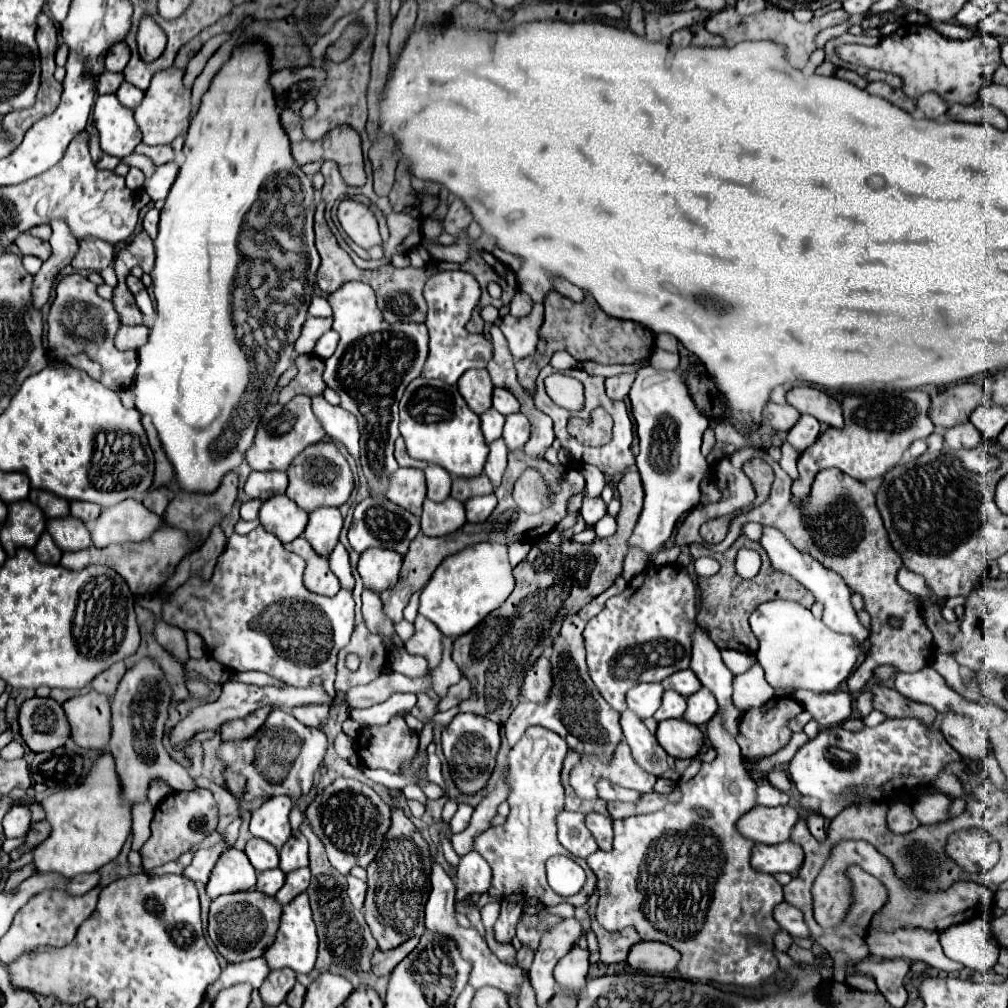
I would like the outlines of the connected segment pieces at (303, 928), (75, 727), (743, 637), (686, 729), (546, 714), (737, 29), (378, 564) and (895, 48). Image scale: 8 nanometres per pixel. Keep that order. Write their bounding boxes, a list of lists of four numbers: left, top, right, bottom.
[[263,892,317,974],[63,690,111,748],[689,536,815,654],[657,718,703,758],[505,576,627,762],[705,6,849,70],[357,548,401,594],[837,22,1001,104]]

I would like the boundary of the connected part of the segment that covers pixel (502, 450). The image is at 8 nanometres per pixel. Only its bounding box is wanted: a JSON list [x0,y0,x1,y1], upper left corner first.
[485,438,509,488]

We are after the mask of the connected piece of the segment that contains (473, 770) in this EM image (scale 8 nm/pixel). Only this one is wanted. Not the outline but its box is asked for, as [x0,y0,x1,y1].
[443,714,501,794]

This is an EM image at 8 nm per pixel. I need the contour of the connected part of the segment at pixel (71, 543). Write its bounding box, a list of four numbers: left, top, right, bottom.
[47,516,91,552]

